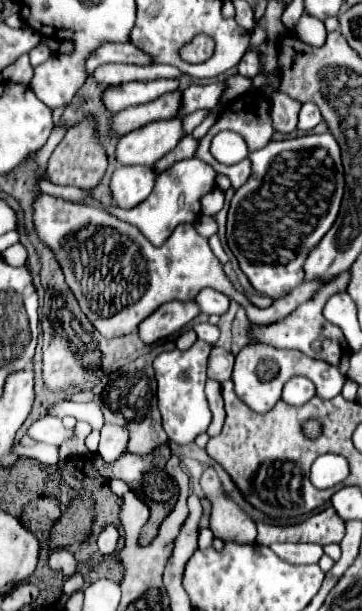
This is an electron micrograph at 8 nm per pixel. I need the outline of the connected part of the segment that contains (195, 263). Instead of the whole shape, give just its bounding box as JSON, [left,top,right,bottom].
[35,195,323,339]

